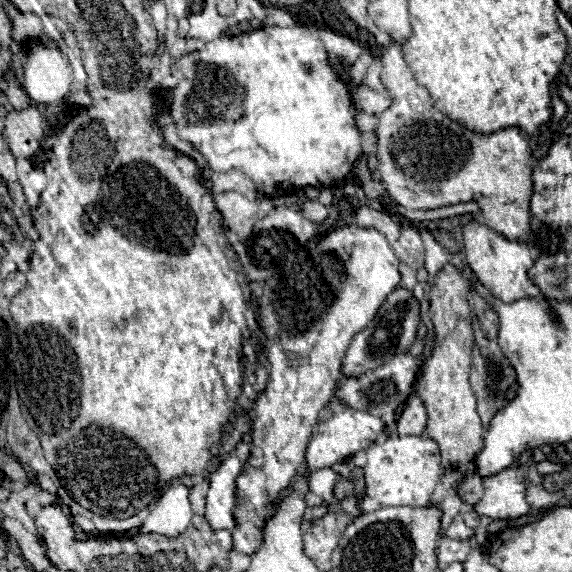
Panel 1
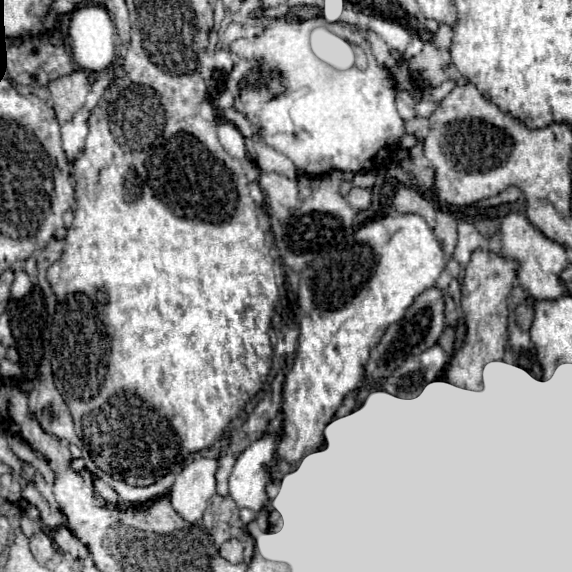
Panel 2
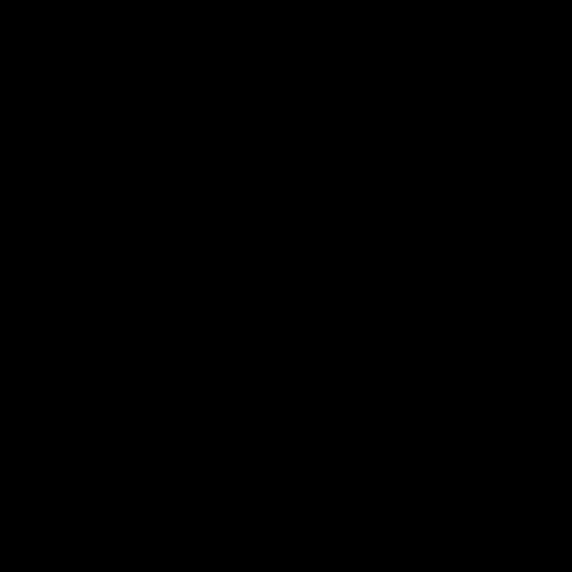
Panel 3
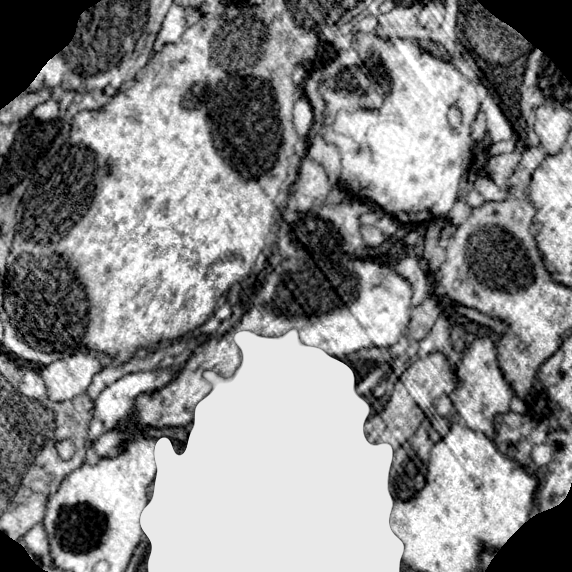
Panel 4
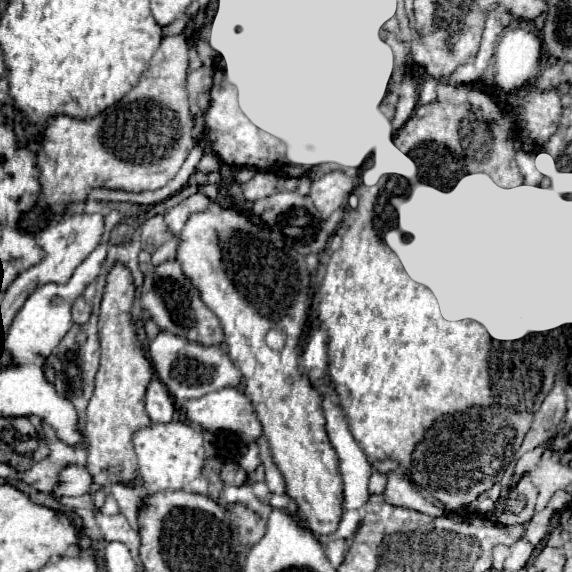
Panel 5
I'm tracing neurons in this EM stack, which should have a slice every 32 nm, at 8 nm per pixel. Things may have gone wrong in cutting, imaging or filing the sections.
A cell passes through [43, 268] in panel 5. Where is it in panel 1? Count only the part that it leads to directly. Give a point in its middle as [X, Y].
[502, 265]

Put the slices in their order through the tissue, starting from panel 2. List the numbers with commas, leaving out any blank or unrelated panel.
2, 4, 1, 5

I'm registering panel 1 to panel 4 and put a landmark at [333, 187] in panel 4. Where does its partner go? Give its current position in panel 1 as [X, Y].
[257, 199]

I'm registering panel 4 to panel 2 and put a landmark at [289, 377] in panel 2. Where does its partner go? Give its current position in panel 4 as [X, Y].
[213, 341]

